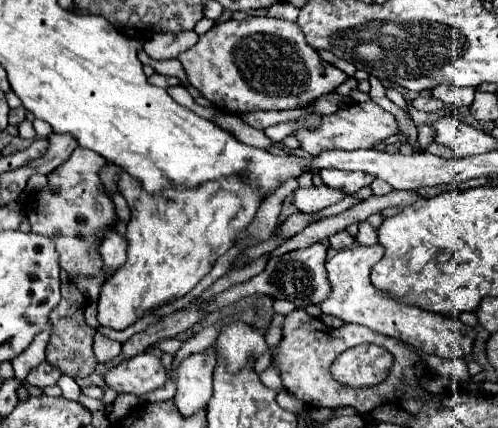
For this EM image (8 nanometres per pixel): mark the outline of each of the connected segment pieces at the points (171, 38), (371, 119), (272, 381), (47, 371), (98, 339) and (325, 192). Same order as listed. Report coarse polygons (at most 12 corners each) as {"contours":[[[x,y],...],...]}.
{"contours":[[[194,30],[156,34],[144,44],[152,60],[170,60],[192,48],[200,36]],[[376,102],[348,104],[296,130],[310,156],[360,150],[398,134]],[[268,366],[260,380],[280,392],[282,380],[280,372],[276,372],[276,366]],[[44,360],[26,382],[44,388],[54,386],[62,372]],[[94,336],[94,354],[102,364],[120,354],[120,342]],[[328,186],[298,188],[292,204],[300,212],[318,212],[340,202],[340,190]]]}

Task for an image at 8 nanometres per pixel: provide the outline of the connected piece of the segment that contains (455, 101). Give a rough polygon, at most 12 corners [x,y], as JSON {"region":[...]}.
{"region":[[440,84],[432,88],[438,100],[464,108],[474,102],[470,86]]}

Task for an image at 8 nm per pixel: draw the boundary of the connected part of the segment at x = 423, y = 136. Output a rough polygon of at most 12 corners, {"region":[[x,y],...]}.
{"region":[[430,126],[418,128],[418,148],[426,150],[434,140]]}

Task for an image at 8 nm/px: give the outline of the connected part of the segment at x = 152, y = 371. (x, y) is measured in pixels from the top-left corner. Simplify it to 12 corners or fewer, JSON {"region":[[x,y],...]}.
{"region":[[144,352],[106,374],[116,392],[134,396],[166,384],[166,366]]}

